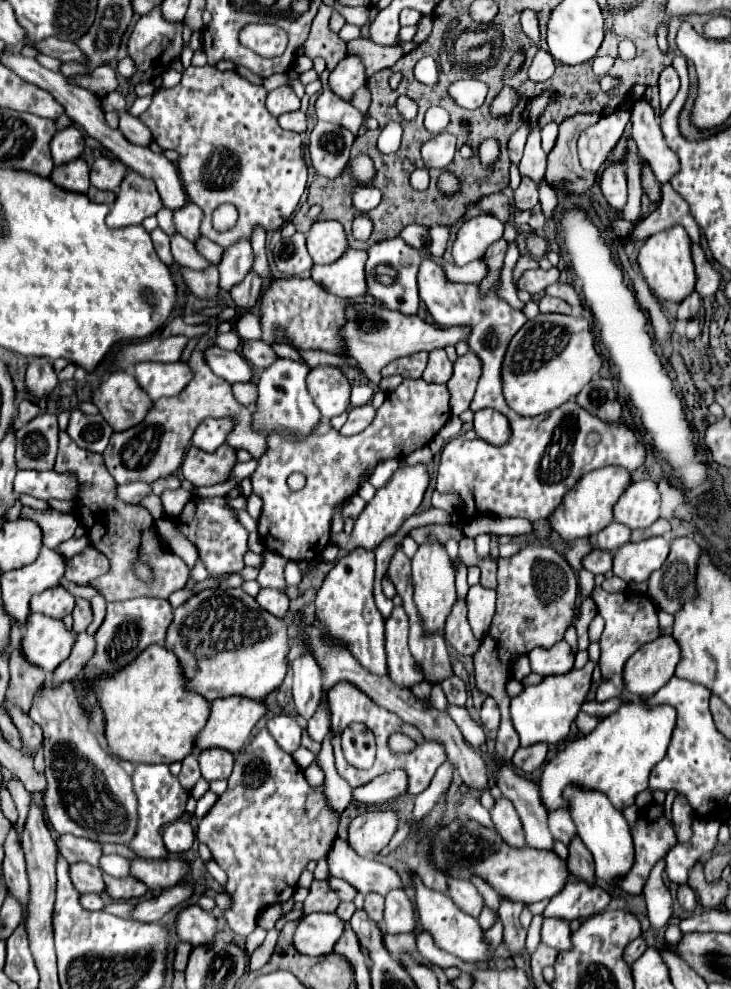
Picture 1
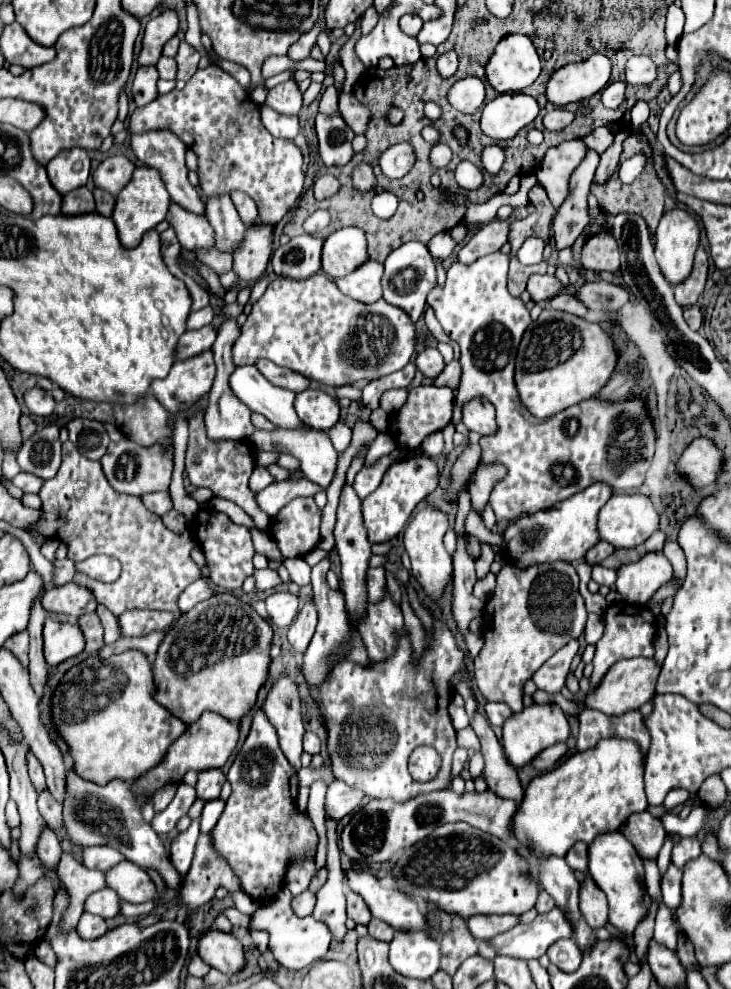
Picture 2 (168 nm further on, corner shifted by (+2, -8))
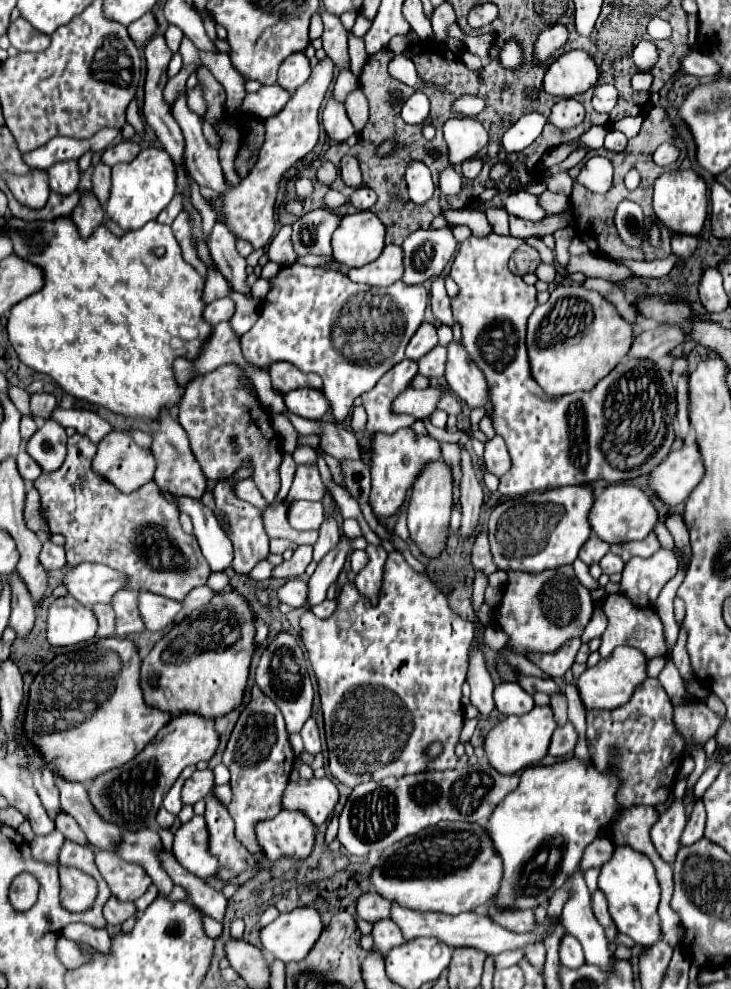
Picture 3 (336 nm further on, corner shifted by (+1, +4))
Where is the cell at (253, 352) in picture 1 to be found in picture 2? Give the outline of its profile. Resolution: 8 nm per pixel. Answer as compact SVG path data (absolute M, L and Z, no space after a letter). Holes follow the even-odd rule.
M260 360L260 362L256 364L256 368L258 368L272 384L282 386L282 388L288 388L288 390L292 390L292 392L296 392L296 394L310 388L310 380L308 380L308 378L304 378L304 376L300 376L300 374L288 370L288 368L280 368L280 366L272 364L270 360Z

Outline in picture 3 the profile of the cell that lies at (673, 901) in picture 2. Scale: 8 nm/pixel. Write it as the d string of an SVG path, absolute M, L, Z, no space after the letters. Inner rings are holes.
M687 778L676 781L672 790L673 802L671 802L671 806L659 816L657 824L653 824L653 828L651 828L651 840L667 864L675 862L677 852L681 848L679 838L681 838L681 832L687 822L685 808L683 808L686 786Z

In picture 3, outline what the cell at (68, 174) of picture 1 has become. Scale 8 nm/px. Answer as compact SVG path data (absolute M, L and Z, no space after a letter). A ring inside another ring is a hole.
M79 190L79 194L81 198L71 212L71 220L77 224L81 236L89 236L89 232L93 232L93 228L105 220L105 210L91 190Z

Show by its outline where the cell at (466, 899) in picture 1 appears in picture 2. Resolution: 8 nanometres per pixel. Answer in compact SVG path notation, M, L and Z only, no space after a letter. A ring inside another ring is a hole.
M474 916L468 918L466 924L476 940L486 940L514 928L516 924L520 924L520 920L518 916Z

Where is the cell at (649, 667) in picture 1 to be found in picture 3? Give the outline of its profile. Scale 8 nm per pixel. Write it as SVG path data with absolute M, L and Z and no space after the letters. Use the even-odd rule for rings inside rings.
M617 646L611 656L603 658L597 666L587 668L579 680L577 680L577 688L581 694L581 700L585 704L585 708L617 708L621 704L625 704L629 700L629 696L633 696L635 688L639 684L643 684L643 680L647 678L647 658L641 650L637 648L629 648L629 646Z

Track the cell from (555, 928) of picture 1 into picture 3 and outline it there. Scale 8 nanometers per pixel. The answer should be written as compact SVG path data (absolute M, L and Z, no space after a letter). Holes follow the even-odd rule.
M565 934L561 938L561 942L559 942L559 960L567 968L579 968L581 964L585 964L585 956L581 952L581 944L571 934Z

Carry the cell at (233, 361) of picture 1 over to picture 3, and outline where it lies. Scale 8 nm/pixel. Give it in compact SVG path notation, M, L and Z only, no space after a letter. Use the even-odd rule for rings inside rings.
M321 420L321 432L317 436L321 440L319 446L333 458L337 458L337 460L359 458L359 442L357 442L355 434L345 430L343 426Z

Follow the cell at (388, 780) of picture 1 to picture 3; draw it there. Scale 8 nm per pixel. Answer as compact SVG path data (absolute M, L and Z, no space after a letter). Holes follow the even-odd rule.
M327 776L321 780L311 778L289 782L283 796L283 808L301 808L305 814L309 814L315 826L321 826L333 816L337 802L339 790Z

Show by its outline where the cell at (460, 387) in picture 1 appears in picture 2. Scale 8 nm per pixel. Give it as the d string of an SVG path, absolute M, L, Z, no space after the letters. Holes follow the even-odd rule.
M452 360L450 364L444 366L444 370L440 372L440 376L436 376L434 384L436 386L448 386L448 388L456 388L460 384L460 376L462 376L462 368L458 360Z

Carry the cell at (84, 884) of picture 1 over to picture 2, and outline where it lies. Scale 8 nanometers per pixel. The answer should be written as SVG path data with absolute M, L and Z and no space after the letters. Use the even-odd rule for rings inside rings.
M102 888L102 890L88 896L84 910L100 916L104 920L110 920L110 918L116 918L120 914L120 898L110 888Z

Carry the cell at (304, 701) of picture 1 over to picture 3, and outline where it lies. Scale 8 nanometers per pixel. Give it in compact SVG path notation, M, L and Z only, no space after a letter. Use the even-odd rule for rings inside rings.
M355 538L355 540L341 540L337 544L337 548L333 552L329 552L329 556L325 556L325 560L319 562L317 570L313 572L313 576L309 578L309 596L307 596L307 604L313 608L317 604L321 604L325 600L325 594L327 594L327 588L331 586L331 582L337 580L341 568L343 568L343 562L345 562L345 556L349 550L355 550L355 548L361 548L365 550L367 548L367 540L365 538Z

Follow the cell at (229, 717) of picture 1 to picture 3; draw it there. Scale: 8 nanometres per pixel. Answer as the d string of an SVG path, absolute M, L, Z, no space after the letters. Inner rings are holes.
M183 714L171 718L171 722L155 736L155 740L137 754L131 762L97 776L89 786L89 798L101 818L117 824L121 830L141 830L155 824L157 810L165 798L165 792L173 786L185 766L197 762L209 762L219 748L219 732L215 730L215 718L199 714Z

